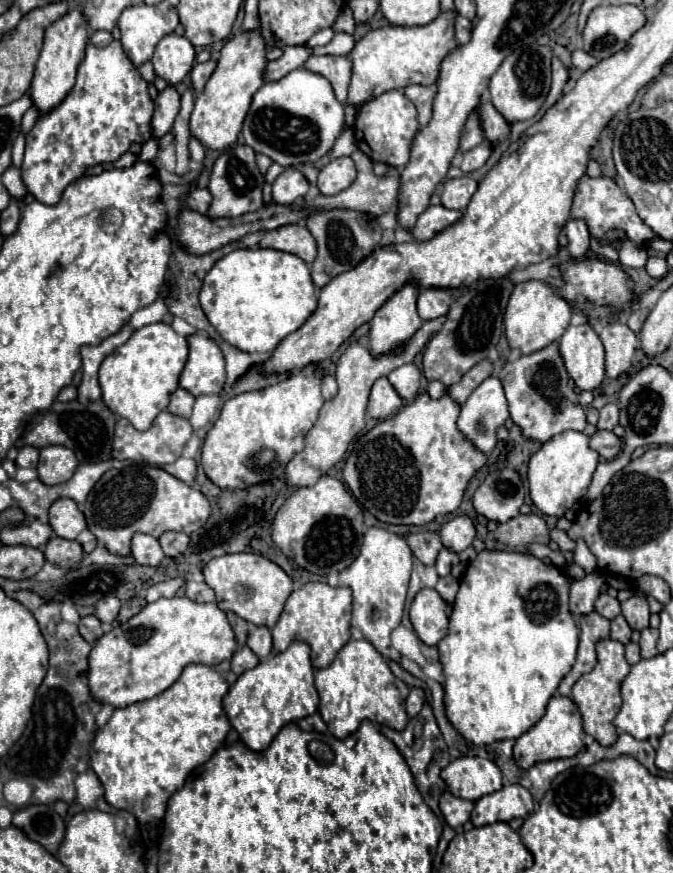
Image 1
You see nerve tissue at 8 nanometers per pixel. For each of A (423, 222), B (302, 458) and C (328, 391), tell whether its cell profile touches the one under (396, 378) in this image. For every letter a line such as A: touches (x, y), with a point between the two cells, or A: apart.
A: apart
B: touches (399, 366)
C: apart

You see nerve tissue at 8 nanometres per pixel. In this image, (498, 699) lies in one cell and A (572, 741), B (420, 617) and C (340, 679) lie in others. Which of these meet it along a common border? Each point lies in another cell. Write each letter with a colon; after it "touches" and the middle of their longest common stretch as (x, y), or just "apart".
A: touches (539, 718)
B: touches (446, 633)
C: apart

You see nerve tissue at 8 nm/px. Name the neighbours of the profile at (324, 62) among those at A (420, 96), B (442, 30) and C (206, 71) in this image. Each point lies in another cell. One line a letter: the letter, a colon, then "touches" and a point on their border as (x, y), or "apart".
A: apart
B: touches (350, 77)
C: apart

